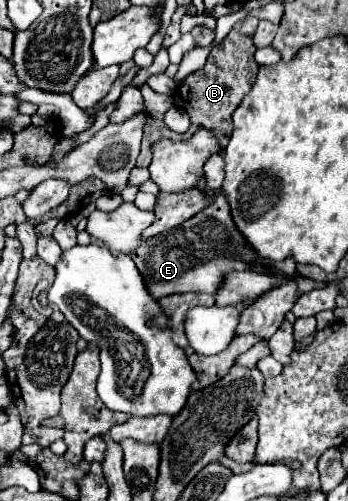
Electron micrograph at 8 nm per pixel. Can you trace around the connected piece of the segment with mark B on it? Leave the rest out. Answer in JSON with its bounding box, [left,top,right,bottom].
[138,20,260,166]

